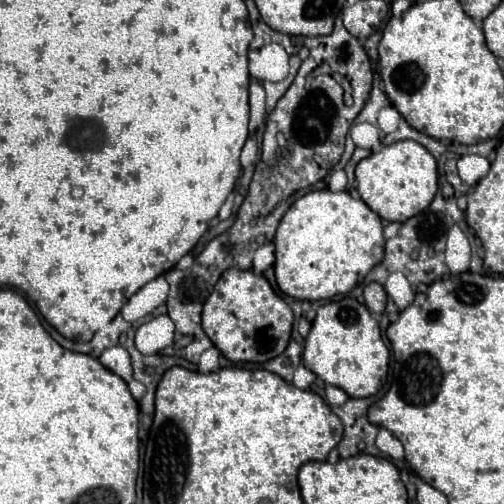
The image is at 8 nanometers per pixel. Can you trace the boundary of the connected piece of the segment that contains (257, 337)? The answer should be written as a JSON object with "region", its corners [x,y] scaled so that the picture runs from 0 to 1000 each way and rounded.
{"region":[[[450,536],[427,563],[427,575],[411,591],[403,607],[403,655],[419,671],[419,679],[438,694],[438,702],[458,718],[502,718],[522,722],[546,706],[554,706],[577,667],[581,647],[581,619],[562,599],[558,587],[546,583],[546,575],[534,567],[534,560],[522,548],[510,548],[502,536]]]}

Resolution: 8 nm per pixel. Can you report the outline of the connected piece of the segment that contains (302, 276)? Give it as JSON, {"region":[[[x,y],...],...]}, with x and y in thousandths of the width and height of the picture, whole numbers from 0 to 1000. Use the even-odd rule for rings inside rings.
{"region":[[[621,377],[597,389],[558,433],[546,464],[546,552],[562,583],[589,595],[653,595],[669,583],[696,579],[732,536],[760,516],[760,448],[756,433],[712,393],[700,393],[692,381],[657,381],[657,377]]]}

